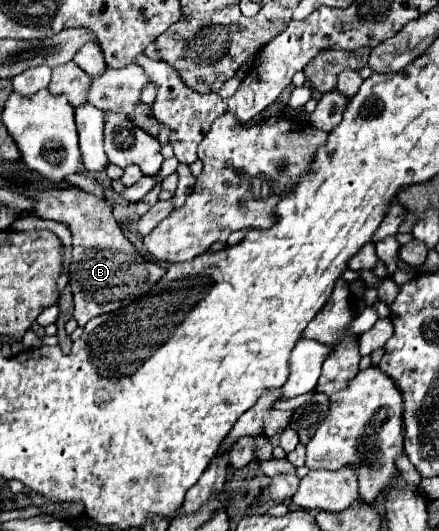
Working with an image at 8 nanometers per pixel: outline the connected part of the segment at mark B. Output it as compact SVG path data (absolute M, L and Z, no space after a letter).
M77 187L67 189L47 189L47 191L25 191L35 199L33 211L41 219L55 219L65 223L73 235L73 261L69 267L69 285L73 289L75 311L73 319L83 327L89 319L121 309L127 301L145 295L153 283L165 273L157 263L141 257L129 239L119 229L113 219L111 207L113 201L97 199L89 193L83 193Z

